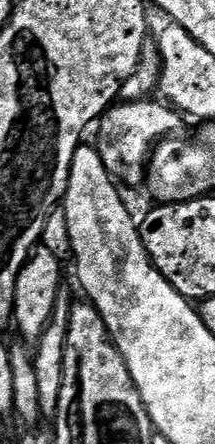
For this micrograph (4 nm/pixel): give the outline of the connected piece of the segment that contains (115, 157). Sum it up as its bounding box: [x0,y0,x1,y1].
[96,98,183,185]

